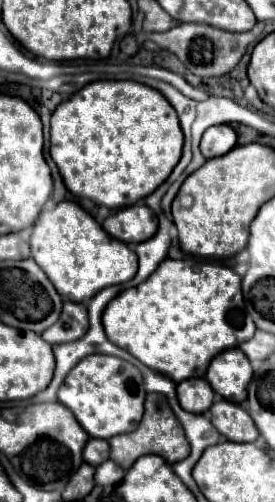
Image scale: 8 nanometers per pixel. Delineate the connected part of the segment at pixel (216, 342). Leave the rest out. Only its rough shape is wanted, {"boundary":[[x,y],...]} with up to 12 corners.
{"boundary":[[166,258],[104,310],[112,344],[182,382],[254,336],[240,276]]}

